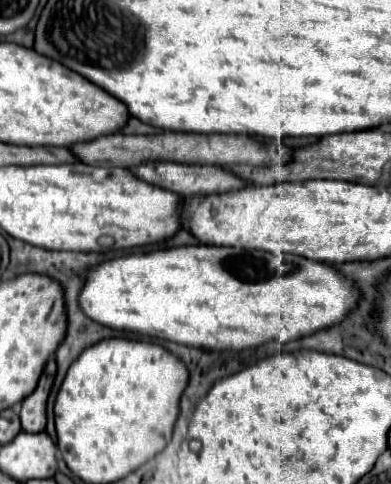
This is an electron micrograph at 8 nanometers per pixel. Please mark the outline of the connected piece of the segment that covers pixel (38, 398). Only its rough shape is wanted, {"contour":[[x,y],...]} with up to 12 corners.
{"contour":[[50,358],[36,390],[22,402],[24,432],[42,432],[56,362]]}

